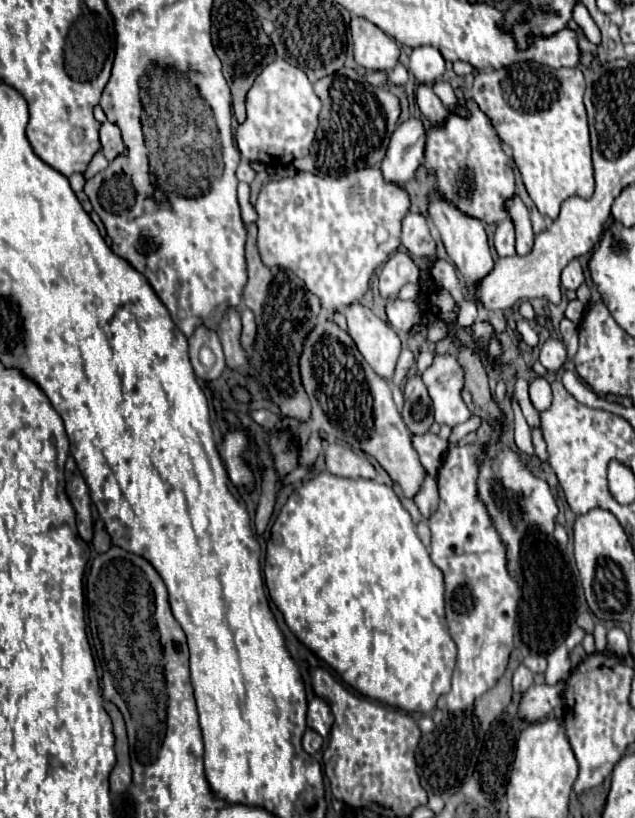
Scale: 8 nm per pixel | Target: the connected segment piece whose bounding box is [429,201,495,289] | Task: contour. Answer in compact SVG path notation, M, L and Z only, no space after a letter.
M433 201L433 203L429 203L429 213L433 217L435 227L441 233L441 241L445 243L447 255L455 263L457 271L463 275L467 287L469 289L477 289L479 281L485 279L493 271L493 267L495 267L495 259L491 255L491 247L489 247L483 223L475 221L473 217L463 217L463 213L459 213L459 209L449 205L447 201Z

